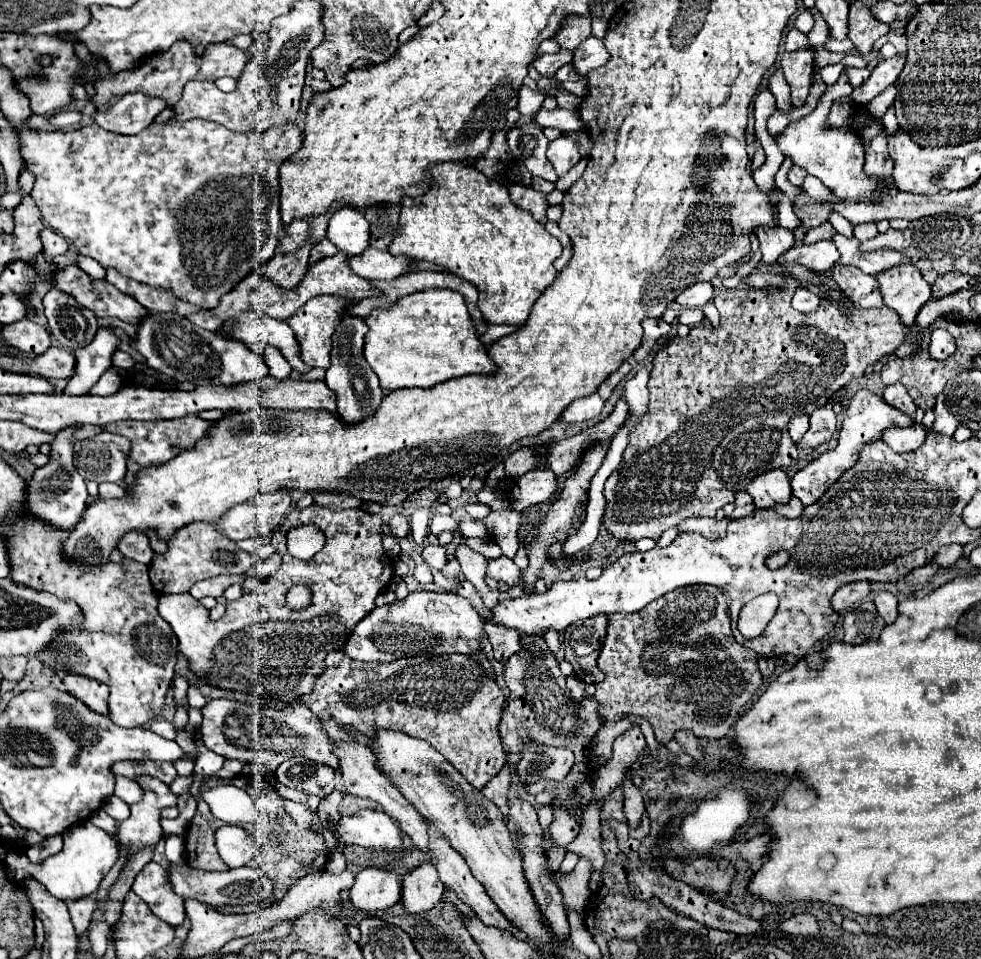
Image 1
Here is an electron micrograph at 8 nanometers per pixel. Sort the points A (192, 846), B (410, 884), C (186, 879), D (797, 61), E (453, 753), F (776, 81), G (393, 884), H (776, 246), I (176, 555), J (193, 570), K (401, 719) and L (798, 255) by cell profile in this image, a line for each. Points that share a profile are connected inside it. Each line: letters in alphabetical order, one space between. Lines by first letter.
A
B
C
D
E K
F
G
H
I J
L

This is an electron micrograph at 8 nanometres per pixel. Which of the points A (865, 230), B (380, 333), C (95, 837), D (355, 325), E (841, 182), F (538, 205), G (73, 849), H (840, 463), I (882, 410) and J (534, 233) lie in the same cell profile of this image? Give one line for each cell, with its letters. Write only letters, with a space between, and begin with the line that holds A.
A
B
C G
D
E
F
H I
J

